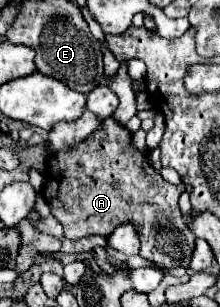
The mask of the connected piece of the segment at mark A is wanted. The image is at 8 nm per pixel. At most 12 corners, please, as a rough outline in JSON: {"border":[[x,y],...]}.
{"border":[[115,120],[49,158],[69,240],[133,222],[141,256],[189,268],[177,198]]}

